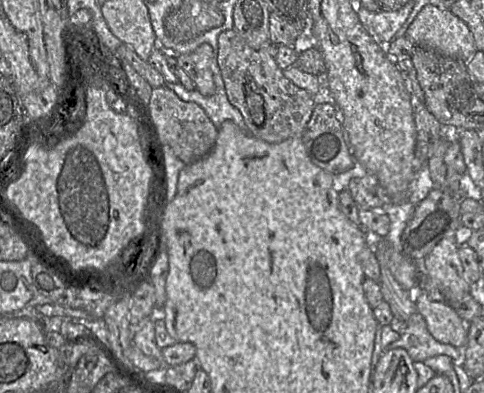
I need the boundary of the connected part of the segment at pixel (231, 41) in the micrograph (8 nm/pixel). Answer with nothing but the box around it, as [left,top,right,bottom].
[217,30,316,142]

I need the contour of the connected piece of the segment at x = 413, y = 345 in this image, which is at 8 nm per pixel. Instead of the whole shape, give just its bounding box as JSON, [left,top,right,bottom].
[382,311,465,362]

